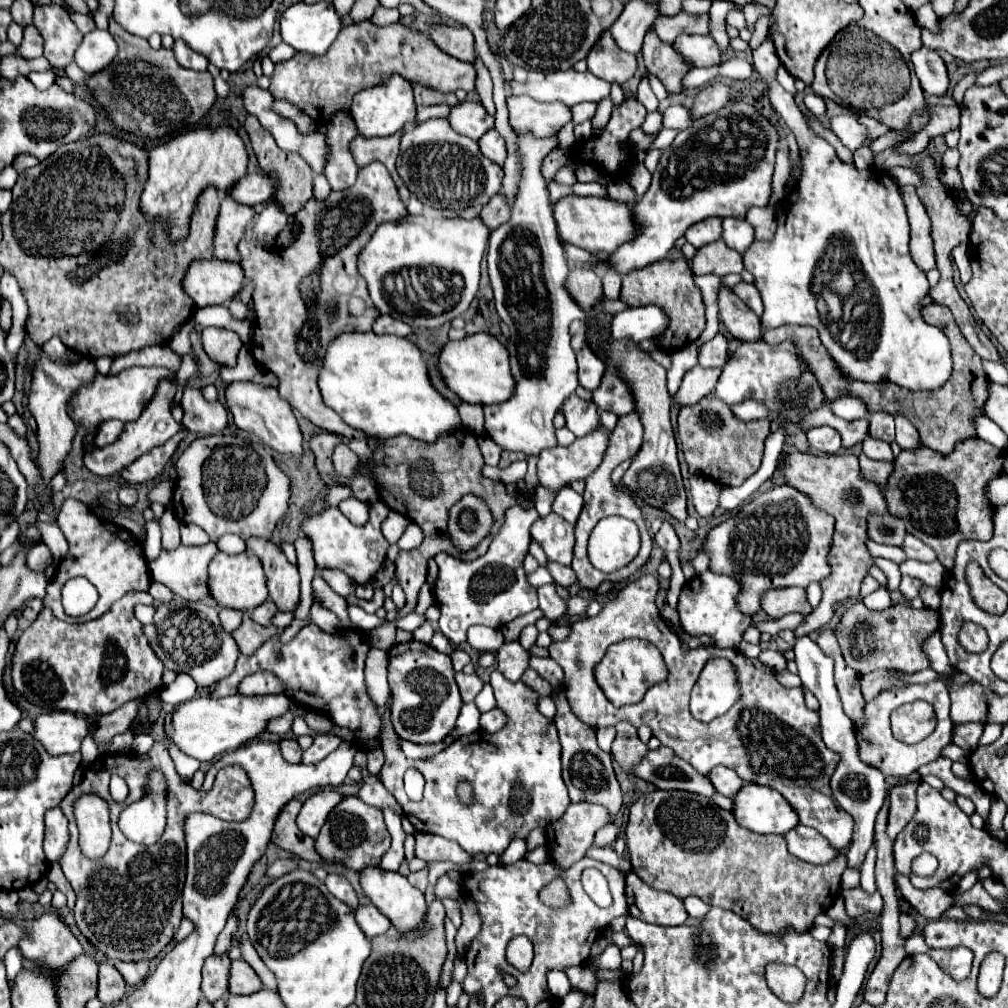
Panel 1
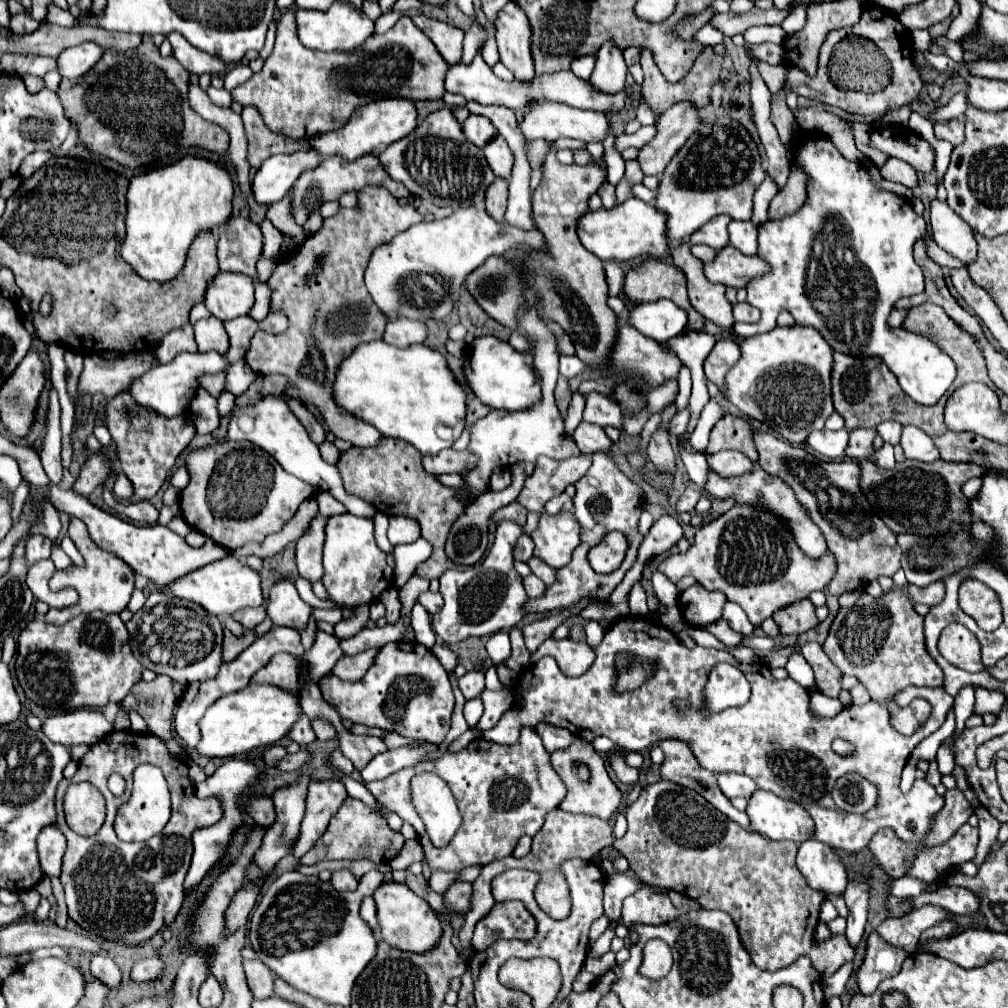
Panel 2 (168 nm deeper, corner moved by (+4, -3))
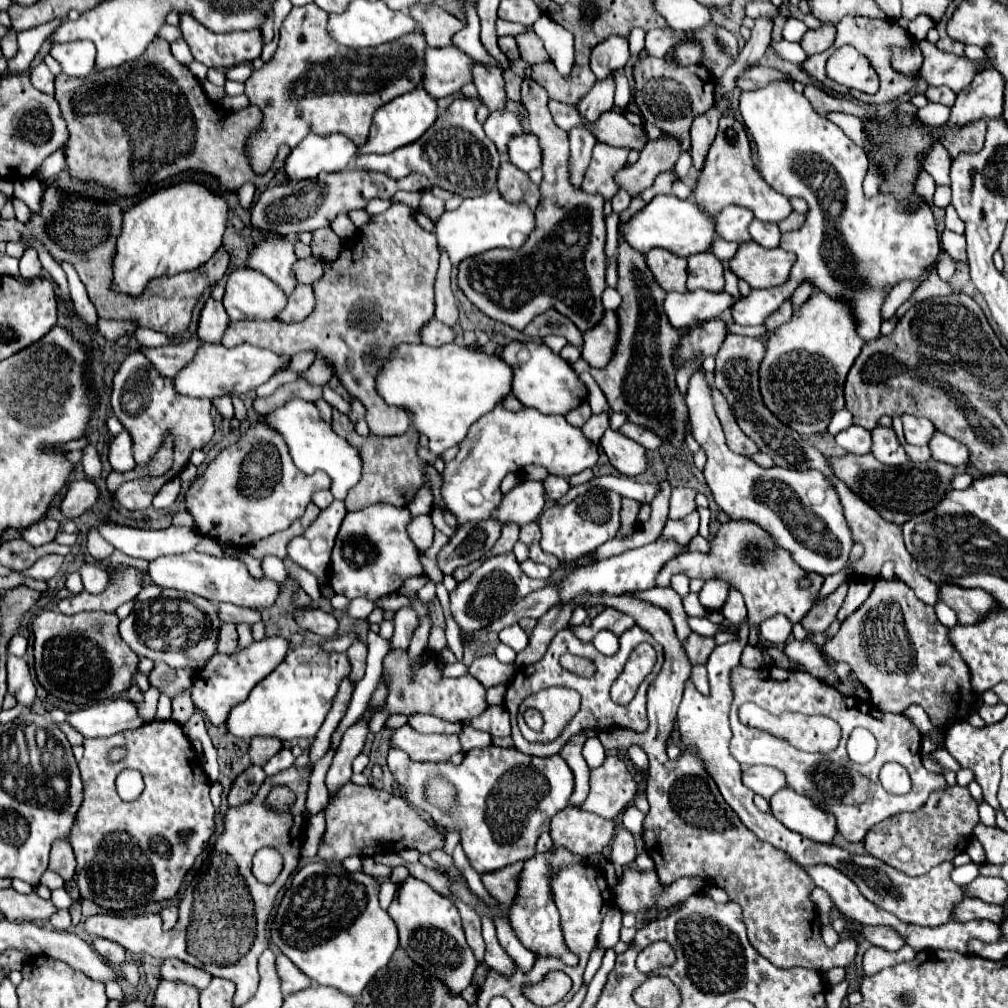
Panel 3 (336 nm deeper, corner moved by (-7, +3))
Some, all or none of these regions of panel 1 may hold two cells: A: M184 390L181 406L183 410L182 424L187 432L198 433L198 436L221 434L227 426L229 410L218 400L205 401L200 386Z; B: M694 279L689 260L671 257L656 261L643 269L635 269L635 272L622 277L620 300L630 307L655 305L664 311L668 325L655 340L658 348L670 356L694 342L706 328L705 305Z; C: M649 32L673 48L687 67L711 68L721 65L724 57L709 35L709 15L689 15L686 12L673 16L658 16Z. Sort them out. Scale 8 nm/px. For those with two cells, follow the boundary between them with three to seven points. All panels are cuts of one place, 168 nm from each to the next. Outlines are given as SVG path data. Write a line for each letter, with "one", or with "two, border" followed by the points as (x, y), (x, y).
A: one
B: one
C: two, border (708, 34), (681, 33), (673, 43)

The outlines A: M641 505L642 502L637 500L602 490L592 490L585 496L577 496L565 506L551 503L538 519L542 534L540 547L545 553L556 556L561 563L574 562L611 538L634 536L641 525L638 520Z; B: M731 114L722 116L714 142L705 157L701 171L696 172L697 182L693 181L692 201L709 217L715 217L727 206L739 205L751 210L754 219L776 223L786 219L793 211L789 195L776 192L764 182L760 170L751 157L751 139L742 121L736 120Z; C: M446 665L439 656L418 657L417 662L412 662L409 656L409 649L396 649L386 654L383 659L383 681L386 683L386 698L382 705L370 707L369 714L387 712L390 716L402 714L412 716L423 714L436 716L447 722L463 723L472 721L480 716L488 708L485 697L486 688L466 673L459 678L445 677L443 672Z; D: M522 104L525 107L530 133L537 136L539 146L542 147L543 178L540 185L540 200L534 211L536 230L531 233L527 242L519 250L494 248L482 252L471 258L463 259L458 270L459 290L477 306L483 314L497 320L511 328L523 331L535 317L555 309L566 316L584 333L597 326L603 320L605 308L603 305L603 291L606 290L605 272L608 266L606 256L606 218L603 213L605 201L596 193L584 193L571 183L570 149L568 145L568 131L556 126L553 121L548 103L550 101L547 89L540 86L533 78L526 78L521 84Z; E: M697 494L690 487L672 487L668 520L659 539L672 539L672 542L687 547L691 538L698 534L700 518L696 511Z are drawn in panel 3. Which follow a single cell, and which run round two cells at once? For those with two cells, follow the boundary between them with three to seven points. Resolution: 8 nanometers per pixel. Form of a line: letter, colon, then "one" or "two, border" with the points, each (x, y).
A: two, border (622, 497), (619, 502), (621, 507), (619, 509), (618, 535)
B: one
C: one
D: one
E: two, border (695, 511), (679, 519), (668, 519)

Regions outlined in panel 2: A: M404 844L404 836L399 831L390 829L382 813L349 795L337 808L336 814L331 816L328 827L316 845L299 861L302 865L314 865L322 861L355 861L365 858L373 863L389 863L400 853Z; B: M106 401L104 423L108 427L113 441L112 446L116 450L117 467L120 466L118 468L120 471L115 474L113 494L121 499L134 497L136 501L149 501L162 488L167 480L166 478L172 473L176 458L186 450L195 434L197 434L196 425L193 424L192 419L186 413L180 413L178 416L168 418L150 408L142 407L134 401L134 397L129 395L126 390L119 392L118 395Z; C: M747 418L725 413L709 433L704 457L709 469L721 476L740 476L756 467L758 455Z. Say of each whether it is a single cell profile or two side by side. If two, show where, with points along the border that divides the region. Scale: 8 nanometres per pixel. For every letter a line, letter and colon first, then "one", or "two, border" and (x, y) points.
A: one
B: two, border (119, 471), (129, 479), (132, 485), (133, 496)
C: two, border (705, 453), (732, 449), (741, 451), (755, 464)

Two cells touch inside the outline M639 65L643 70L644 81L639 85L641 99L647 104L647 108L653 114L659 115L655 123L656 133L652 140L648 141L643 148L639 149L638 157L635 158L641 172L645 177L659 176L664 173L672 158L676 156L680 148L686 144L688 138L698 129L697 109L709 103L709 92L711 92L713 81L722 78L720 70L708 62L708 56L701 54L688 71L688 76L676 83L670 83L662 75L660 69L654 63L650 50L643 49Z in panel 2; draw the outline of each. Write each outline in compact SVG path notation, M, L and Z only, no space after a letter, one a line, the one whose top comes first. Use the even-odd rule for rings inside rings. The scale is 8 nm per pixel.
M643 49L639 65L644 75L644 81L642 81L642 85L639 85L641 99L647 104L647 108L650 108L655 116L659 114L662 115L663 112L667 112L669 108L679 103L690 103L690 105L697 109L708 105L709 92L711 92L713 81L722 78L720 70L718 70L716 66L712 66L712 64L708 62L708 56L704 56L704 54L701 54L699 59L695 61L695 64L692 65L692 68L688 71L688 76L676 83L670 83L669 80L662 75L656 63L654 63L650 50Z
M690 103L675 104L663 112L655 123L654 137L639 149L635 158L645 177L663 174L672 158L697 129L697 108Z

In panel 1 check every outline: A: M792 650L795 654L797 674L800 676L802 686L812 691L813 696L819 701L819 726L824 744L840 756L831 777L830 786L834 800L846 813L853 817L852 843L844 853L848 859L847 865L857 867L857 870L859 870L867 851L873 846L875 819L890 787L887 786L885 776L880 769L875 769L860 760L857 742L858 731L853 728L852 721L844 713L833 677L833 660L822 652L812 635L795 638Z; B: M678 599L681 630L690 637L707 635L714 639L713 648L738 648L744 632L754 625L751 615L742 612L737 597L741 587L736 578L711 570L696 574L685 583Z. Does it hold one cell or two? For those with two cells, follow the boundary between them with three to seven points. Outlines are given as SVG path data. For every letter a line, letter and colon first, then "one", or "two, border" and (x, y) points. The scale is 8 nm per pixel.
A: one
B: one

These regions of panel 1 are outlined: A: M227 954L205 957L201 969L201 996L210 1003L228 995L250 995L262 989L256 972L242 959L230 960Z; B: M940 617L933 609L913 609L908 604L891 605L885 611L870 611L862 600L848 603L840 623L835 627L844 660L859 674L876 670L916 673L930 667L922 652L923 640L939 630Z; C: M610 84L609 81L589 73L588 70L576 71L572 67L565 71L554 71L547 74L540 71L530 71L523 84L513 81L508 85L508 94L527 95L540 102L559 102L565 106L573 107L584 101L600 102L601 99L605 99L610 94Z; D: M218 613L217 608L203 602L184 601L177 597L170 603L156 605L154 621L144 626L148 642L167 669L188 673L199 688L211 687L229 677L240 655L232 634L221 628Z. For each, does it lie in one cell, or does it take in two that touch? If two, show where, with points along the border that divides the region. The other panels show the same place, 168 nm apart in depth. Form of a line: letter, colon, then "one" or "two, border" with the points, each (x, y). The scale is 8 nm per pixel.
A: two, border (231, 962), (227, 981), (228, 994)
B: one
C: one
D: one

